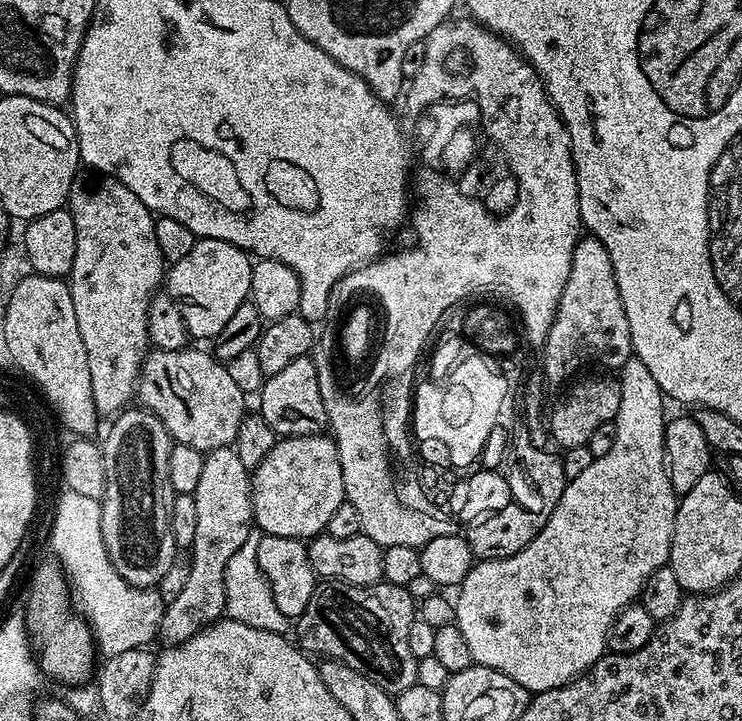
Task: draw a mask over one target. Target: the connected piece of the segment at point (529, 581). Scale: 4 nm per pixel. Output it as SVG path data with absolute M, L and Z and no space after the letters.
M629 358L618 369L618 381L621 402L614 421L616 433L610 450L606 454L593 458L590 467L583 474L578 474L578 478L568 481L566 487L558 494L556 503L551 505L549 512L552 513L549 514L548 521L545 524L543 521L539 525L535 538L526 547L518 550L518 554L507 556L501 560L481 560L473 563L466 578L458 586L458 591L455 593L457 596L454 596L455 624L458 626L458 630L462 630L466 643L470 645L473 661L490 670L498 670L502 674L506 674L506 678L518 682L518 686L522 686L530 694L545 692L551 688L561 688L569 680L574 680L577 676L582 675L586 669L593 668L600 661L601 656L605 655L608 646L608 631L616 620L616 615L633 603L641 595L644 584L650 576L668 563L678 493L672 489L672 483L668 477L668 466L664 463L664 426L666 423L664 404L666 405L666 397L664 391L658 386L658 382L654 382L654 374L650 374L650 370L646 370L646 366L641 360Z

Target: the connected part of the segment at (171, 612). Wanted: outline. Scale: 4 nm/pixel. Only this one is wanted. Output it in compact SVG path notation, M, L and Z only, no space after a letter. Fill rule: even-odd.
M235 447L216 448L205 455L194 493L194 506L198 510L198 523L190 549L192 564L190 560L186 582L175 599L167 603L160 623L159 635L165 636L169 645L180 644L225 615L224 571L235 551L254 532L252 477L250 469L242 466L242 458L238 458Z

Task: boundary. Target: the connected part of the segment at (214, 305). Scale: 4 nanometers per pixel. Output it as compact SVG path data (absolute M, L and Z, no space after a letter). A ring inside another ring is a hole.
M197 239L194 250L166 272L166 291L182 302L182 311L189 337L211 341L219 336L234 310L249 299L252 291L253 261L249 253L221 240Z

